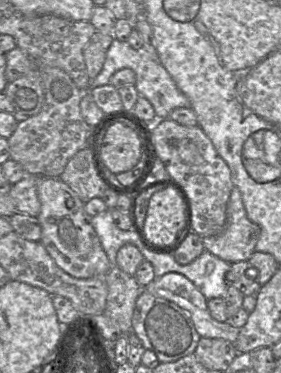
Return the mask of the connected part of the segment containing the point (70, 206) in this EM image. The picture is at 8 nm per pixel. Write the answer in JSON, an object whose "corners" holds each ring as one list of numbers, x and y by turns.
{"corners":[[36,177,36,190,41,204,37,219,41,226,40,242,56,264,78,279,105,276,111,264,78,195,59,178]]}

